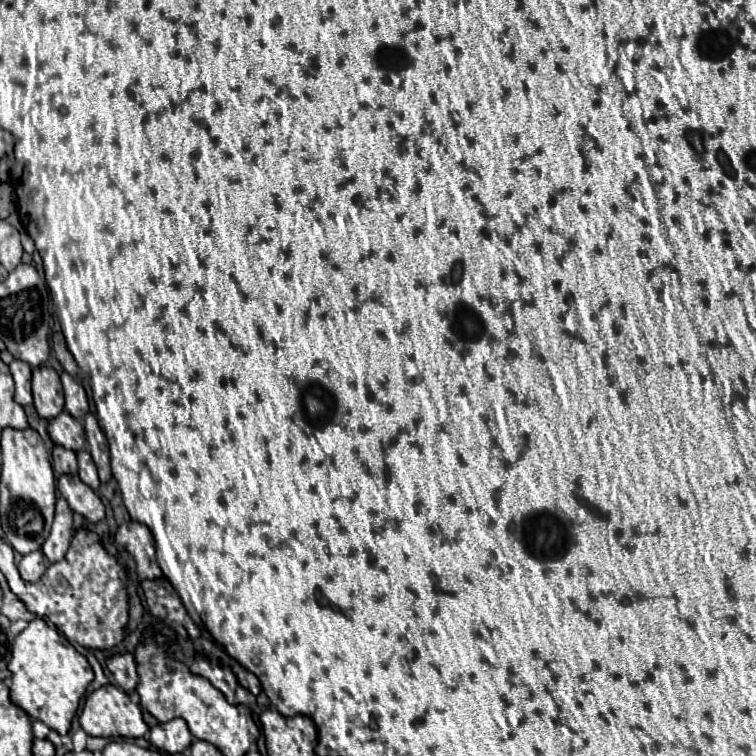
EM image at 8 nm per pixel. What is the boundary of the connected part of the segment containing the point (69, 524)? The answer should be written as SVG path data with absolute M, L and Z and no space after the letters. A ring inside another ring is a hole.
M59 498L55 506L54 520L49 538L43 542L43 554L49 562L63 560L73 536L73 512L65 498Z

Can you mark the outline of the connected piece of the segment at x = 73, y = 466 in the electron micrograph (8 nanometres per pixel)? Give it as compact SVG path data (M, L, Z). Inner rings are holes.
M55 446L53 448L53 470L57 474L77 474L79 468L77 468L77 456L75 456L75 452Z

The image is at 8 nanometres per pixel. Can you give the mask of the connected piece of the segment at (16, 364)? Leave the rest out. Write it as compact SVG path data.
M13 360L9 364L11 374L15 378L15 402L21 406L27 406L33 402L31 396L31 366L21 360Z

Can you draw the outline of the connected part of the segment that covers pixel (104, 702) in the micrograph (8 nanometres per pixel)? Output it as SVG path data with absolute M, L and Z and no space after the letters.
M113 684L101 686L99 690L95 690L95 692L91 692L87 696L85 706L83 706L83 712L79 716L79 722L81 722L81 728L89 736L105 736L105 738L125 736L125 738L139 738L139 736L145 736L145 732L149 732L149 726L143 720L141 708L137 704L133 704L129 700L129 696L121 688L117 688Z

